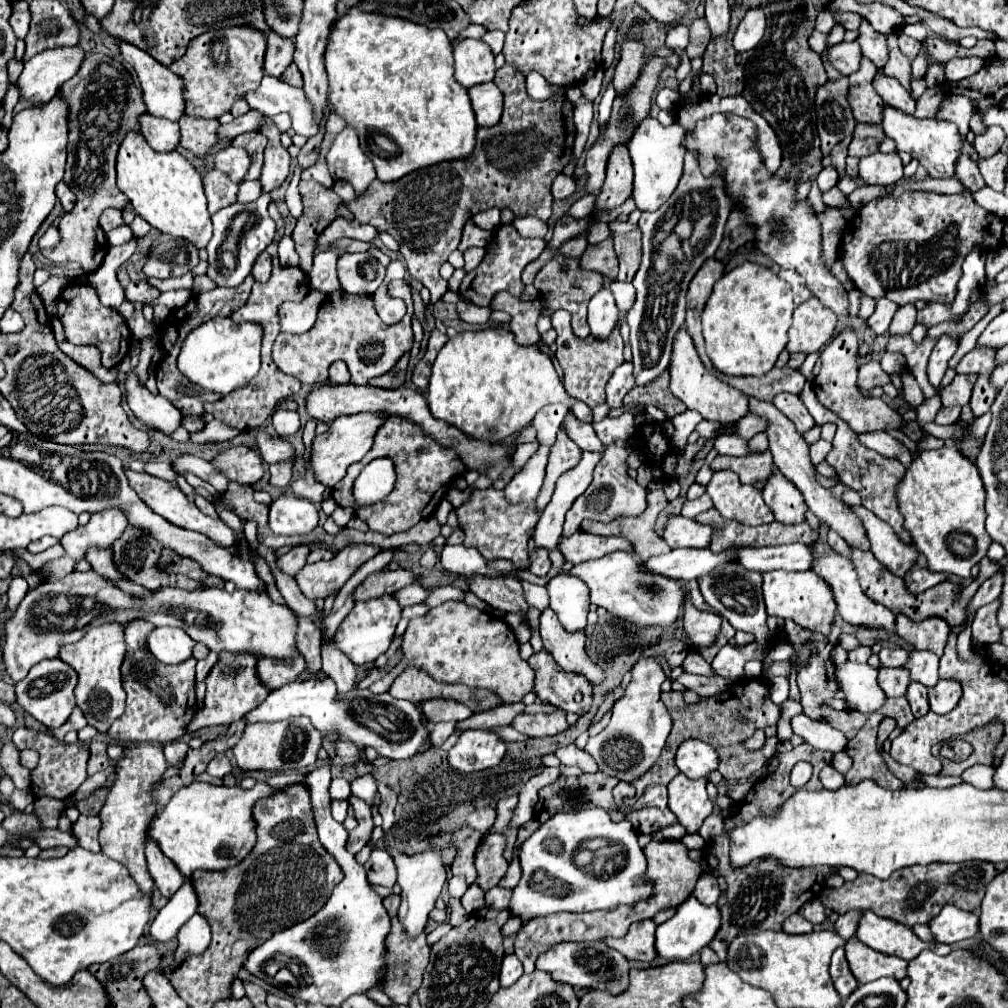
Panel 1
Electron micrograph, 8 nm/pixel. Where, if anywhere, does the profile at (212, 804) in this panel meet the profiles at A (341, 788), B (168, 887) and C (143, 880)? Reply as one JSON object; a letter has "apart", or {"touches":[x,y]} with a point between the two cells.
{"A":"apart","B":{"touches":[167,857]},"C":{"touches":[148,824]}}

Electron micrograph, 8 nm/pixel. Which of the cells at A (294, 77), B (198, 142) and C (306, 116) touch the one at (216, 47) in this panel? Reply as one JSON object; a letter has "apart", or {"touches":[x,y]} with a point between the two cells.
{"A":"apart","B":{"touches":[199,117]},"C":{"touches":[255,89]}}

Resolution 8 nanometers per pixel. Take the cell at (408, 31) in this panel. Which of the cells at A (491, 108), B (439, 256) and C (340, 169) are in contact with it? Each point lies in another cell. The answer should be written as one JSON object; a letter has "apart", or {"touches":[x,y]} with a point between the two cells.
{"A":{"touches":[472,107]},"B":{"touches":[434,164]},"C":{"touches":[362,148]}}

